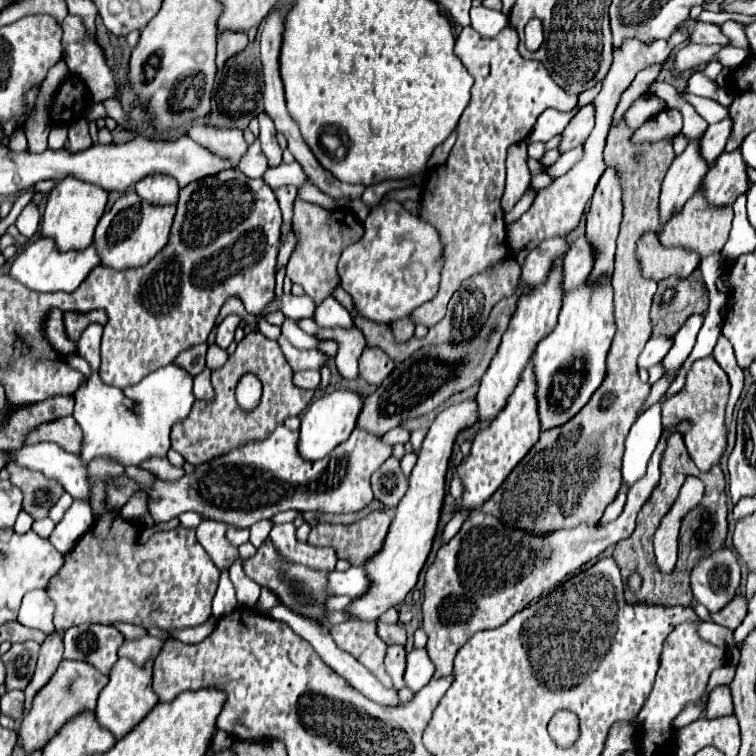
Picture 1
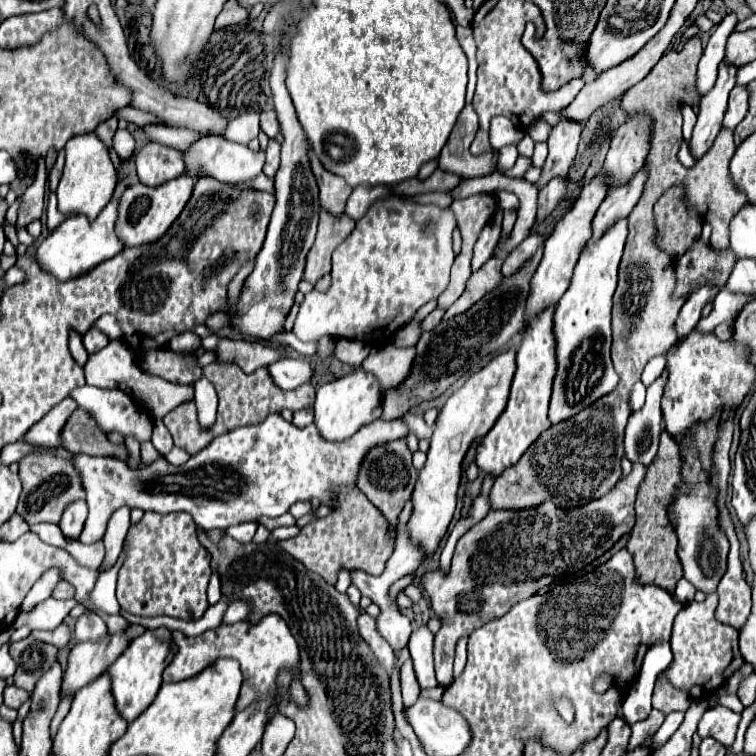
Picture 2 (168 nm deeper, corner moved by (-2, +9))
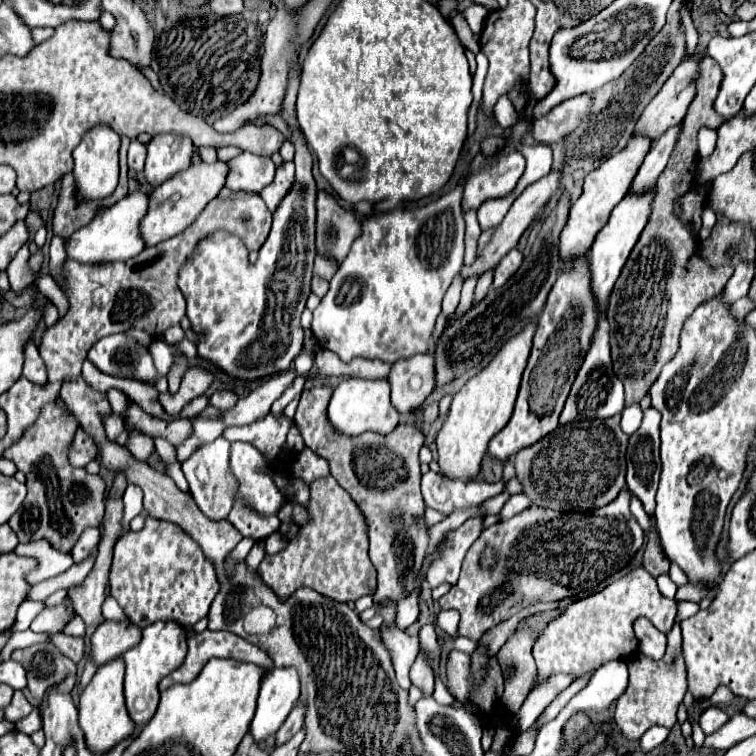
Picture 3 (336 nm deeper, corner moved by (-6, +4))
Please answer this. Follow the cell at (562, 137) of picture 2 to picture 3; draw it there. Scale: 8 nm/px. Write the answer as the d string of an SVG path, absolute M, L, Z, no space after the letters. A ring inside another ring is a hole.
M555 171L555 173L549 173L547 177L543 177L543 179L539 179L539 181L535 181L533 185L529 185L515 201L513 201L513 205L511 205L511 209L509 209L509 213L505 215L505 219L501 221L501 225L493 231L493 237L491 237L491 241L479 251L479 255L477 255L477 259L473 261L473 265L471 267L463 267L461 269L461 277L463 277L463 281L467 281L469 277L481 277L485 271L491 271L491 269L495 269L497 267L497 263L499 263L499 259L507 253L507 251L511 251L517 243L519 243L519 237L525 233L525 229L531 225L531 221L535 219L535 215L543 209L543 205L549 201L549 197L555 193L555 189L559 187L559 177L561 177L561 171Z

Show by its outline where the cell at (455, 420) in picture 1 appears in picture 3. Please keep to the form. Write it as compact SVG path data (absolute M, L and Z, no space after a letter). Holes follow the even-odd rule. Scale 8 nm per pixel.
M529 323L523 331L513 335L489 361L485 369L481 369L475 377L471 377L461 391L453 397L447 421L443 423L437 435L437 449L439 449L439 467L445 477L471 481L479 473L479 465L483 455L487 453L487 445L493 435L497 435L507 421L511 419L513 405L517 399L519 383L523 369L527 365L531 353L531 341L535 335L537 323Z

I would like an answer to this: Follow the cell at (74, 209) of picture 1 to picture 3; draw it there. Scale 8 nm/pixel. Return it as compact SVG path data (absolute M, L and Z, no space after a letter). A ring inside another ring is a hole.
M95 125L83 135L81 143L73 151L73 175L77 181L77 195L81 199L105 199L115 191L119 179L119 145L121 137L109 125Z

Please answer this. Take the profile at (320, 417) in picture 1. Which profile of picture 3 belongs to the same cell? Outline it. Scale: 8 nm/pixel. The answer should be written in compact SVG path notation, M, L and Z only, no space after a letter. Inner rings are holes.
M345 379L345 381L341 381L339 387L335 389L333 397L331 397L327 413L329 413L331 425L339 433L349 435L349 437L361 435L365 431L387 435L399 423L399 413L391 405L391 399L389 399L389 381L387 379L377 379L377 381L369 381L369 379Z

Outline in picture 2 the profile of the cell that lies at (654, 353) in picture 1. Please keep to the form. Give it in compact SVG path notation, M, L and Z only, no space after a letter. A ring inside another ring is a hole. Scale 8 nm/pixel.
M705 286L701 290L689 294L689 298L685 300L685 304L683 304L683 308L681 308L681 312L679 312L677 320L675 320L675 332L677 332L679 340L683 340L695 328L695 324L701 318L701 308L707 302L711 302L717 292L719 292L719 288L707 288Z

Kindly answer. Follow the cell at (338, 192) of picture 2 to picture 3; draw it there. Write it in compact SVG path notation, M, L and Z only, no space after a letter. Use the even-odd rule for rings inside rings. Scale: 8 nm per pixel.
M317 193L317 229L315 229L315 247L321 257L335 259L341 263L353 241L361 235L359 219L343 209L329 193Z

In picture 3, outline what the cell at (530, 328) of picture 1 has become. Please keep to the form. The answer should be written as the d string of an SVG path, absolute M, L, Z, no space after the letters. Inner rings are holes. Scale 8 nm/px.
M633 135L631 141L625 145L623 151L615 153L609 161L601 163L601 167L597 167L595 171L591 171L585 177L585 187L581 197L573 203L571 213L569 213L569 221L561 233L561 243L559 243L559 253L563 261L573 261L575 257L581 257L589 251L591 241L595 239L595 233L599 233L599 229L607 223L607 217L611 215L611 209L629 193L631 183L645 159L645 155L651 149L651 139L643 137L643 135Z

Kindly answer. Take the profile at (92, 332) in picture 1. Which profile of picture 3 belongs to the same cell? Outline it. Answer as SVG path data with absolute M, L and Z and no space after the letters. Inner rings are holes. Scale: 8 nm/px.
M115 333L99 339L89 349L89 361L107 375L129 377L143 383L155 383L157 369L147 347L139 345L127 333Z

